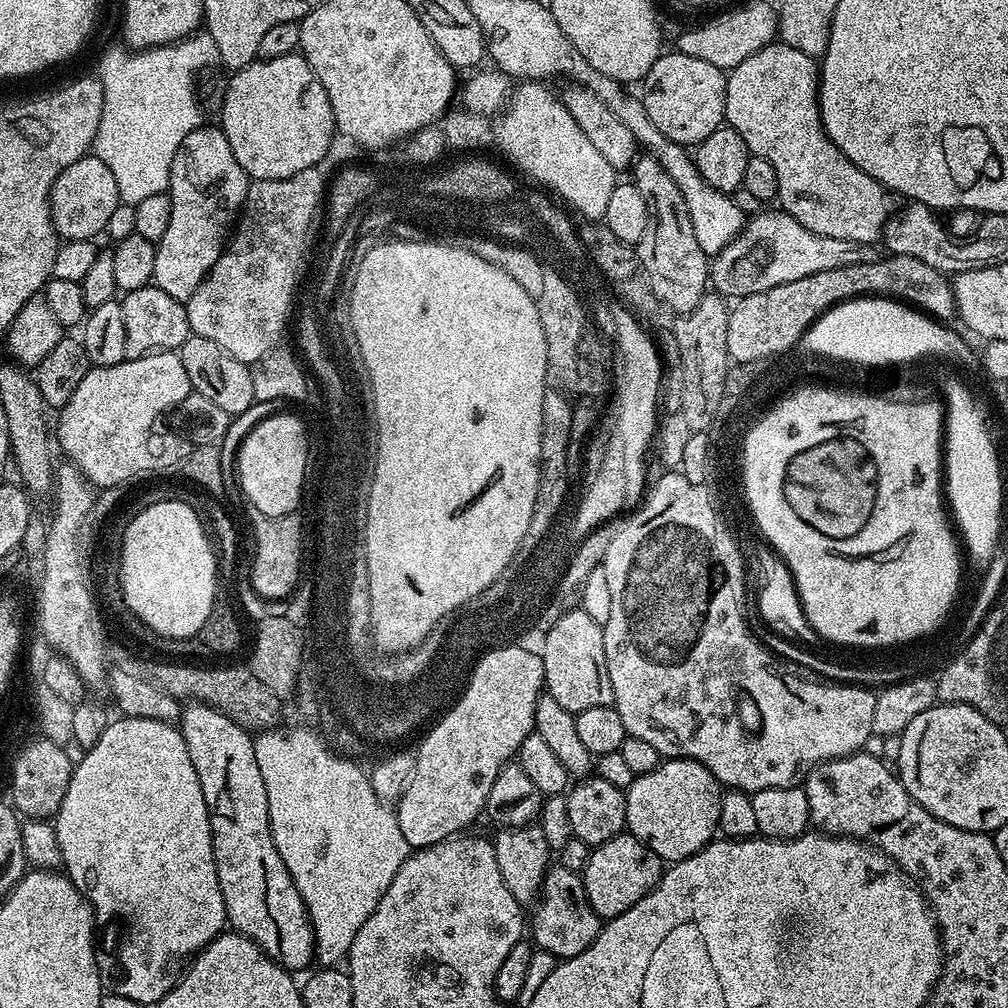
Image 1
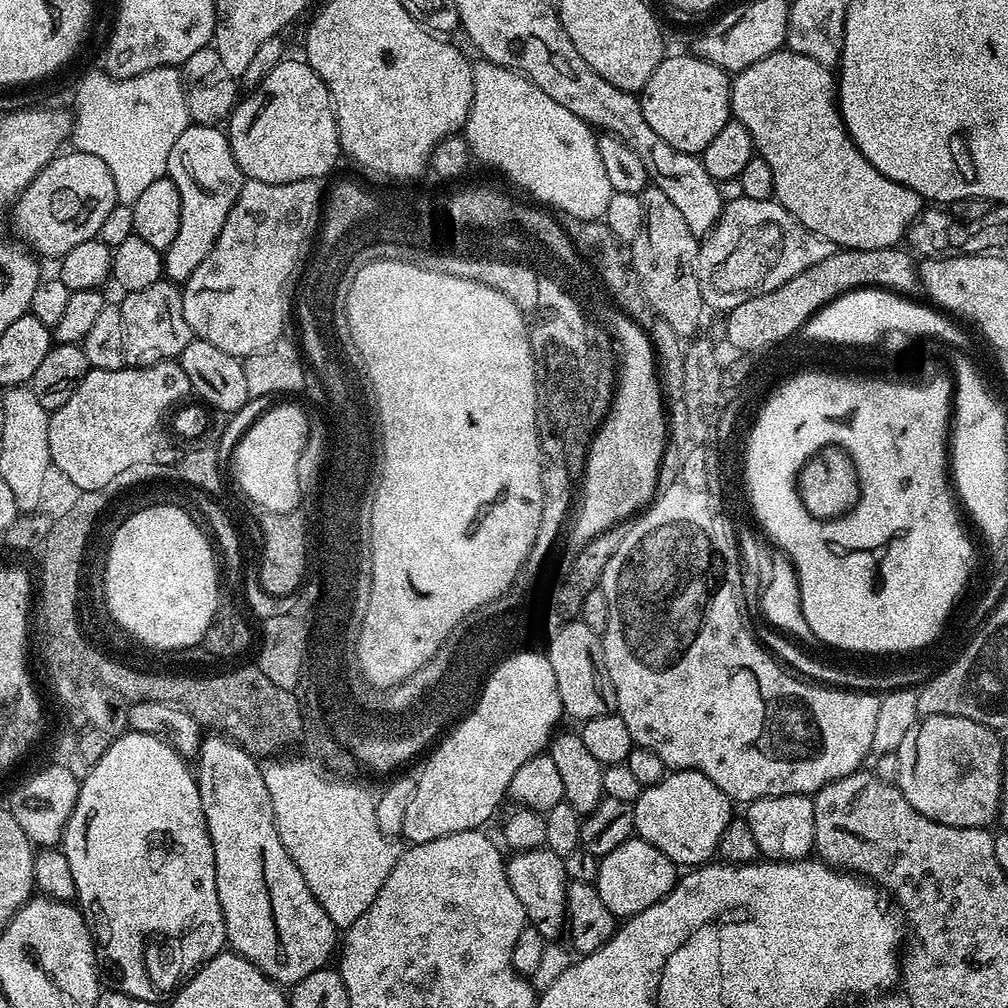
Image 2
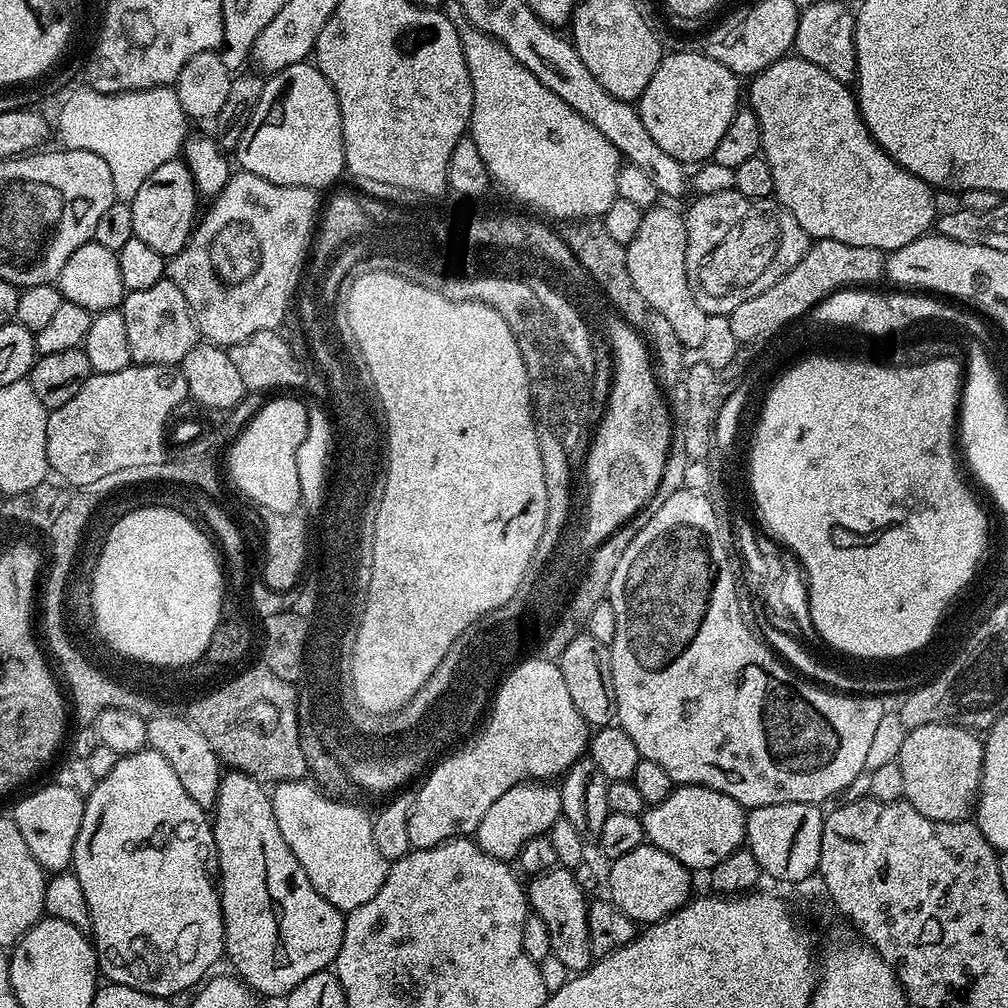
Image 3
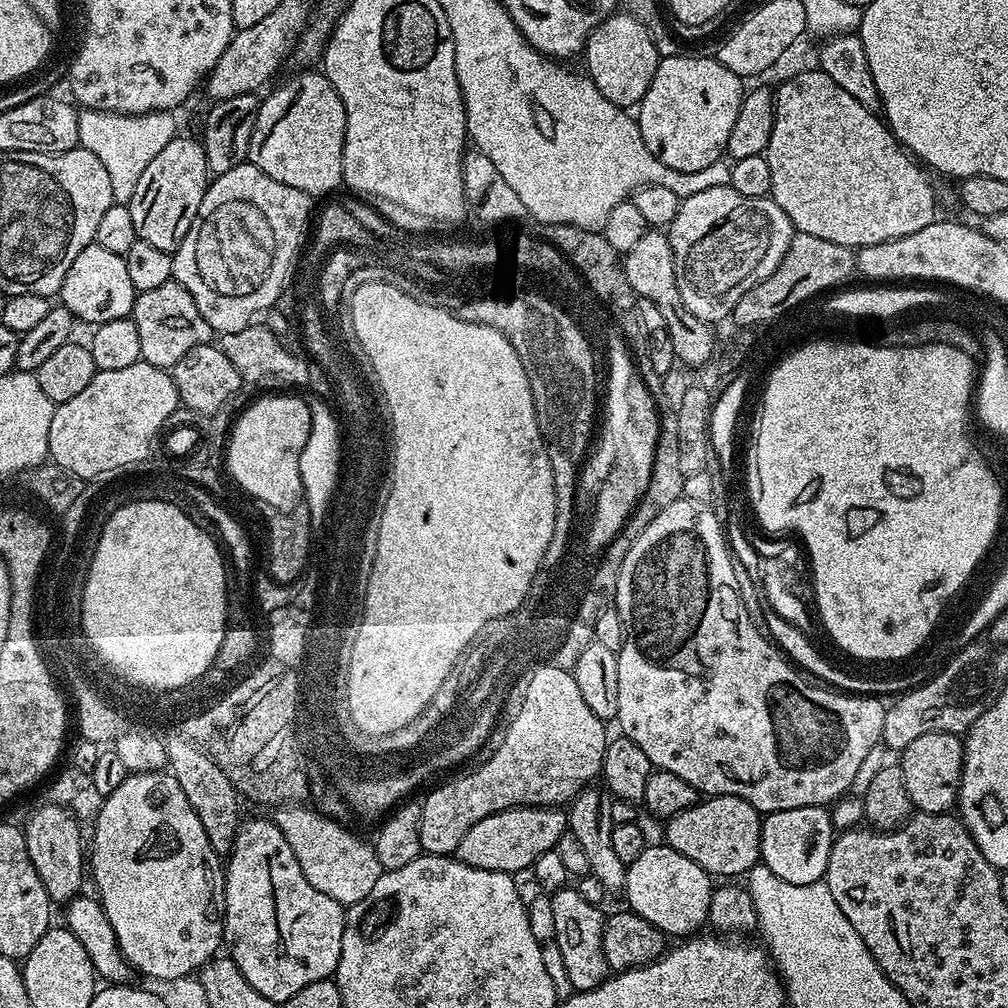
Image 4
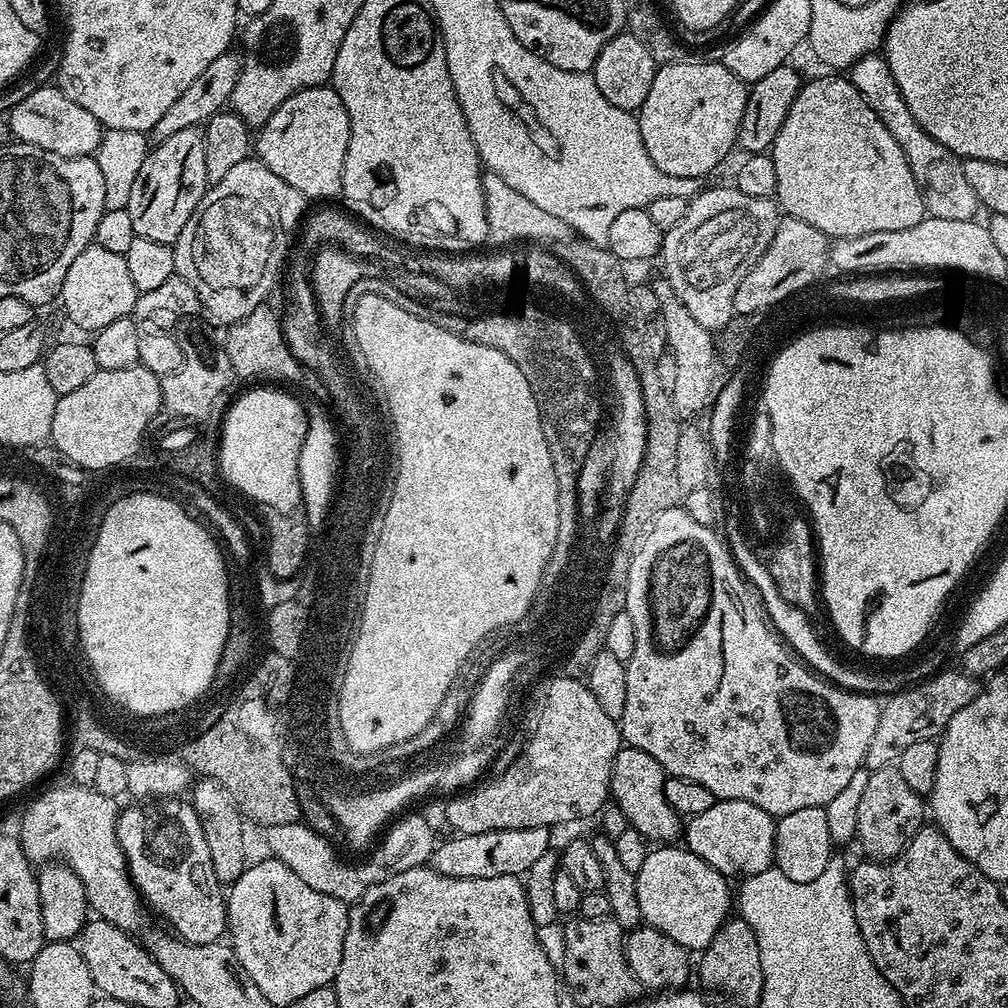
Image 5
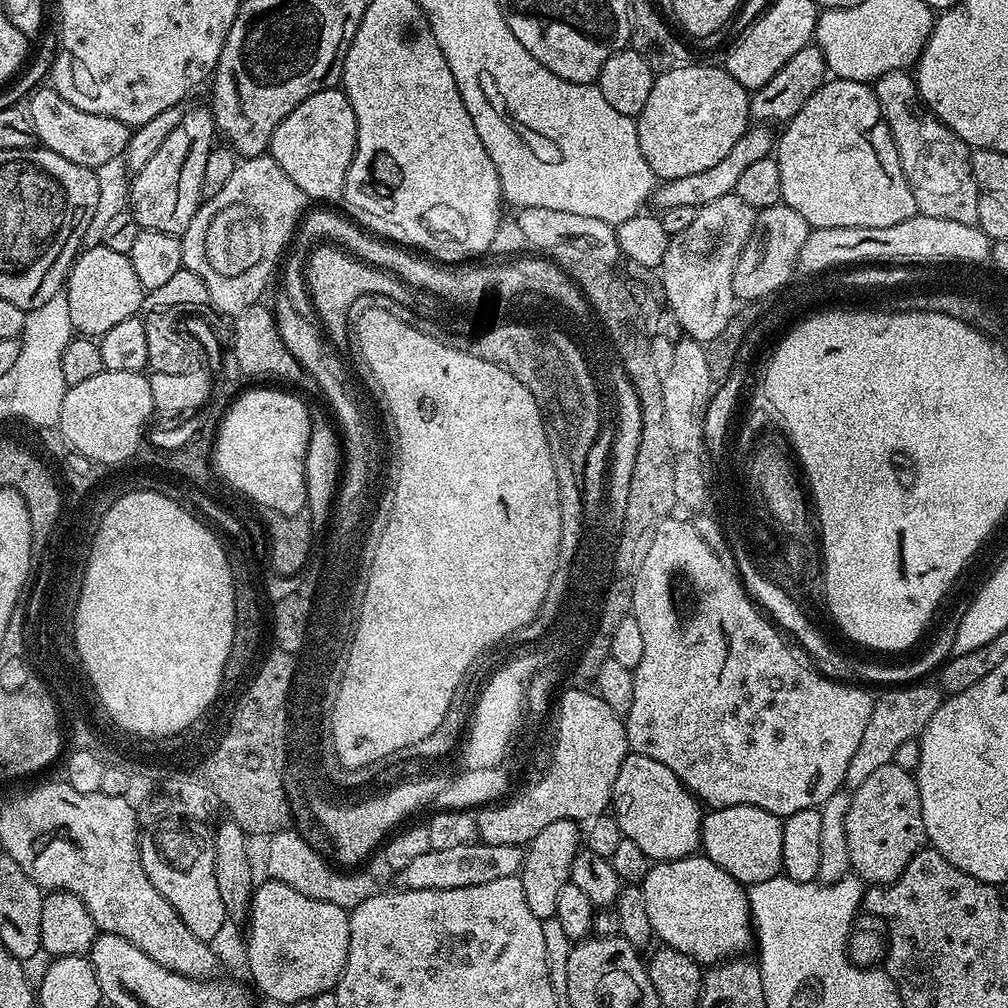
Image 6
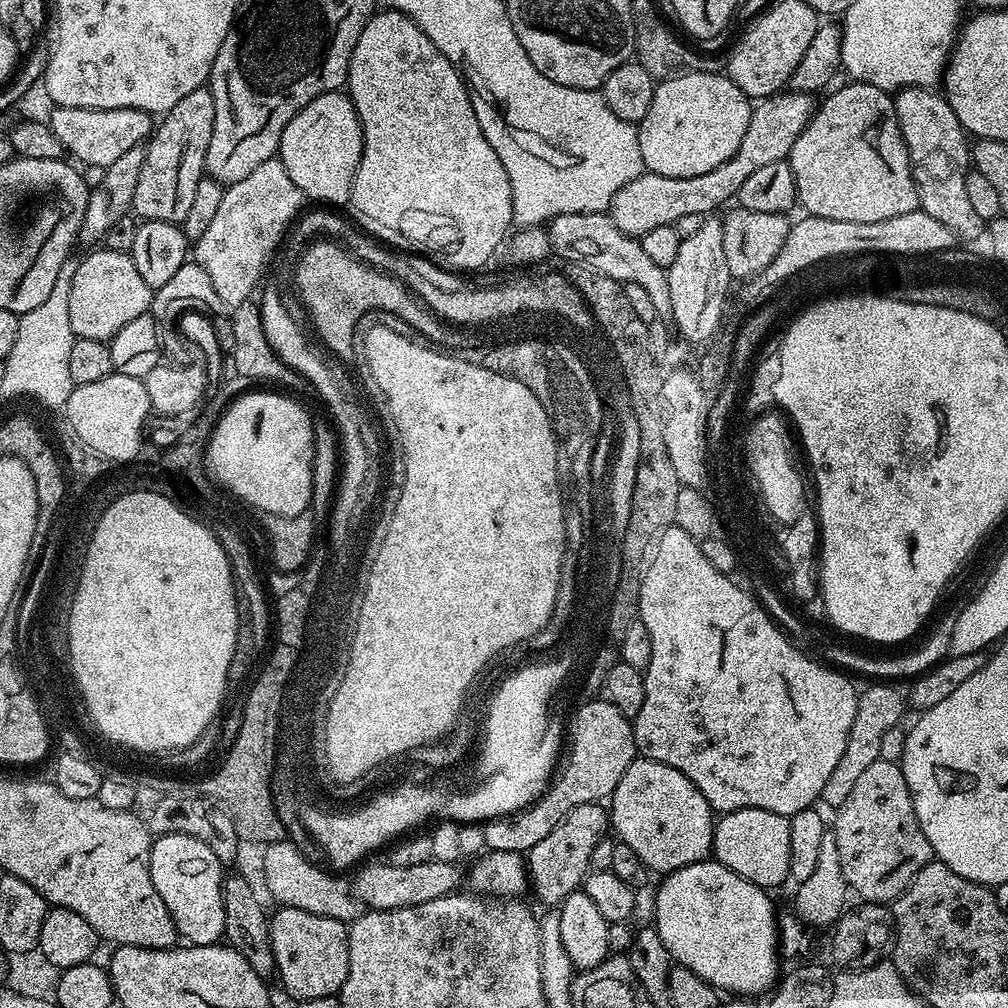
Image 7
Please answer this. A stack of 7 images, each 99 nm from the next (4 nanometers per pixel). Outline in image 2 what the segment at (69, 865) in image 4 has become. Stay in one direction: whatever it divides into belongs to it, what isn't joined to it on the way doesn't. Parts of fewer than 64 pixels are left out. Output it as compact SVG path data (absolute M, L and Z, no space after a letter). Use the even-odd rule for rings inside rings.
M49 762L41 772L36 772L12 797L6 801L6 807L9 812L14 814L14 822L18 822L18 826L22 826L22 834L26 834L26 838L32 841L33 845L40 848L50 848L59 845L64 839L64 827L70 818L70 814L74 810L74 806L78 802L78 794L80 793L80 780L72 774L70 770L55 762Z

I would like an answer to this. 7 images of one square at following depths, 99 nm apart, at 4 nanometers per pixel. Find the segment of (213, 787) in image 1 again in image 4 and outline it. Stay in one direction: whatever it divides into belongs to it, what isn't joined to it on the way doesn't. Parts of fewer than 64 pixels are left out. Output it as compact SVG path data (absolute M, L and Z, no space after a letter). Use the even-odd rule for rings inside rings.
M271 819L248 820L241 823L236 839L232 841L232 851L226 857L224 868L224 944L227 955L242 970L242 978L278 1006L282 1006L298 990L310 986L310 982L327 980L338 966L342 954L342 934L344 933L345 905L338 903L330 894L314 890L290 850L290 842L282 838L282 830Z

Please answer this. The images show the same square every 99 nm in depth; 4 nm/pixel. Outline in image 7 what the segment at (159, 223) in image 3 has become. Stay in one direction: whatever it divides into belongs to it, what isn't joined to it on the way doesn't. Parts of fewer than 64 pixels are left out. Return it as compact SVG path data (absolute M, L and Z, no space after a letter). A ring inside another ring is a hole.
M207 87L190 90L186 98L178 101L168 112L163 113L164 120L155 125L154 131L144 148L142 170L138 174L138 186L134 186L132 212L141 221L157 220L180 224L190 214L190 205L194 202L194 190L198 190L198 182L205 175L204 163L206 150L210 146L210 134L214 130L214 98Z

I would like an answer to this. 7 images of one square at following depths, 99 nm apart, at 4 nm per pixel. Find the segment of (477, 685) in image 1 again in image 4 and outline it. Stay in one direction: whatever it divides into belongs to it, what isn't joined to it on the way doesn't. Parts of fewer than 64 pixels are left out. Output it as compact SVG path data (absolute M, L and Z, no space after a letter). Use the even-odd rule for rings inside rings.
M541 663L541 668L536 668L528 676L528 681L524 684L524 693L520 696L520 705L516 708L516 713L512 716L512 721L508 724L508 729L504 732L504 737L500 740L500 745L489 754L488 760L484 760L477 766L473 772L464 772L461 776L456 776L453 780L448 780L445 784L440 784L425 800L420 804L420 825L418 826L418 834L420 835L421 849L430 856L446 856L455 853L456 848L462 842L462 838L470 830L470 826L474 826L477 822L482 822L482 818L486 818L490 814L498 814L507 808L555 808L557 806L567 806L571 804L572 799L577 796L586 787L593 783L592 780L599 777L602 773L602 762L604 755L608 749L608 741L610 733L607 732L605 721L598 718L598 714L594 714L594 710L590 710L590 706L586 706L586 702L582 699L582 693L578 690L578 682L574 682L571 672L566 670L558 670L558 666L552 663Z

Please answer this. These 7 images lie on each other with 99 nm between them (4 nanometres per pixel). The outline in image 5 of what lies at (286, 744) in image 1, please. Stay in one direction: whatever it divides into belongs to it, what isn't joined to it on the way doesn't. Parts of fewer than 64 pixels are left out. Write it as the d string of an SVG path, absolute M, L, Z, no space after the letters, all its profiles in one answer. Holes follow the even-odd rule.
M297 822L290 825L270 826L266 828L264 840L268 843L268 848L275 859L280 860L306 886L313 890L319 890L322 894L330 894L330 898L338 898L345 902L355 902L362 898L362 894L370 886L374 886L382 879L381 873L367 872L364 868L355 868L352 864L343 864L340 856L335 852L333 841L324 836L314 834L303 822Z

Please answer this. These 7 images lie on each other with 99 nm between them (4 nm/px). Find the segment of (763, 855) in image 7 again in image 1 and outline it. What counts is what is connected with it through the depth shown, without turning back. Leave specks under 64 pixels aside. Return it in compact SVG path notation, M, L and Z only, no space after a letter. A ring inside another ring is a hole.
M668 758L649 773L633 779L624 793L626 828L665 862L698 854L717 835L720 827L722 785L696 760Z

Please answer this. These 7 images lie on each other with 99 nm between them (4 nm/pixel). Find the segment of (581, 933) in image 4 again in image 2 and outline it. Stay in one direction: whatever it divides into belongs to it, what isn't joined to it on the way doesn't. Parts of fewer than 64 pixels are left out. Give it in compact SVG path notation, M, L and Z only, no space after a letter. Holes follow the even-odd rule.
M546 846L509 855L506 860L508 881L514 889L527 923L544 936L545 941L556 942L565 935L568 918L568 875L564 872L564 858Z

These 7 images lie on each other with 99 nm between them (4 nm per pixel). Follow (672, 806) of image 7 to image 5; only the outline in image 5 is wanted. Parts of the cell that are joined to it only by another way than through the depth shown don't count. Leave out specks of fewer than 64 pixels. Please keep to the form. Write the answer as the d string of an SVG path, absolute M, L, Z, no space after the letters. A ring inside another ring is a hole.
M621 747L620 753L614 758L612 767L611 803L617 804L626 814L629 825L636 828L652 842L672 842L681 835L682 820L666 800L663 793L666 773L650 754L637 748Z

